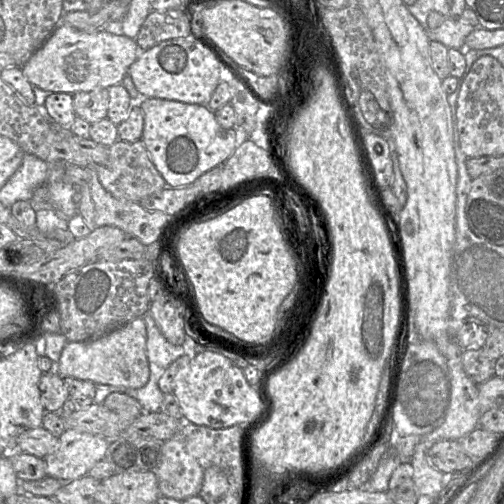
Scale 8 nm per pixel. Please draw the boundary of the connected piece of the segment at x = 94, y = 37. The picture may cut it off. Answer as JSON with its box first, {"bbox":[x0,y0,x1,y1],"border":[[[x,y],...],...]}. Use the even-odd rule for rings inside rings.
{"bbox":[21,22,139,92],"border":[[[61,22],[21,68],[25,78],[44,91],[89,92],[121,84],[139,54],[136,39],[108,31],[88,33]]]}

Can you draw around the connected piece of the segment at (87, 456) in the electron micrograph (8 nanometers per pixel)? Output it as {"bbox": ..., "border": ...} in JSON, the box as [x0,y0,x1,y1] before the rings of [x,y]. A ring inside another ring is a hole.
{"bbox":[43,429,110,483],"border":[[[66,429],[55,449],[43,459],[47,476],[63,483],[79,479],[103,460],[110,440],[90,433]]]}

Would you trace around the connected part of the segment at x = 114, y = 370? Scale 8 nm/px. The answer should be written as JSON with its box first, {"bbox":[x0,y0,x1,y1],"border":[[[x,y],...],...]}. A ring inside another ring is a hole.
{"bbox":[54,317,150,388],"border":[[[143,317],[94,340],[67,342],[62,350],[54,371],[62,378],[72,377],[91,381],[94,384],[142,388],[150,378],[150,368],[146,353],[147,331]]]}

